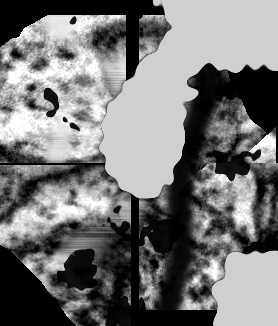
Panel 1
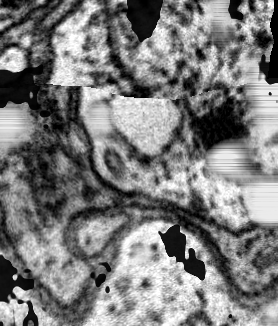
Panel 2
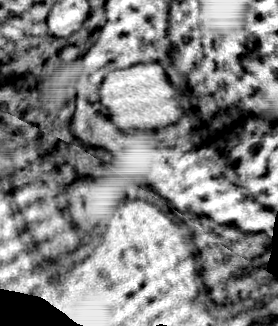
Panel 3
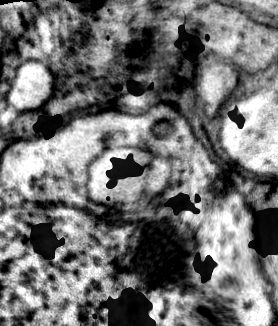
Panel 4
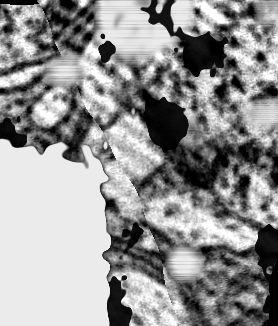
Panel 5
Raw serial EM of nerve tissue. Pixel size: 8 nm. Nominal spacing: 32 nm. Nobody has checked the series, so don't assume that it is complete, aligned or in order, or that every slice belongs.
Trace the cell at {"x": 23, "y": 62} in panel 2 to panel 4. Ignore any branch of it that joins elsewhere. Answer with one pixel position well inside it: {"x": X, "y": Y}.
{"x": 35, "y": 82}

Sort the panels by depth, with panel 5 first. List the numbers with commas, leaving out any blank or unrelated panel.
5, 3, 1, 2, 4

